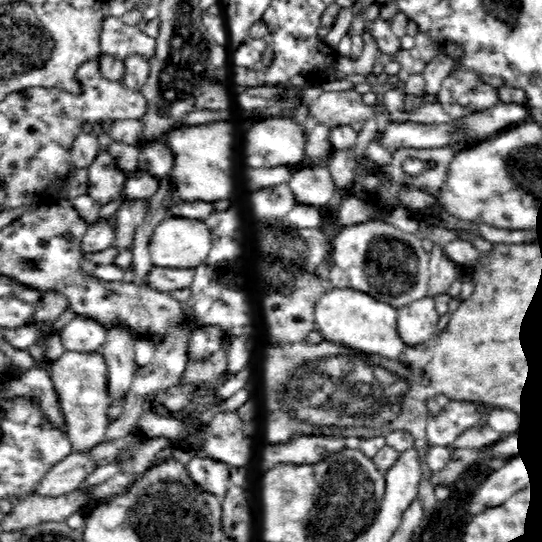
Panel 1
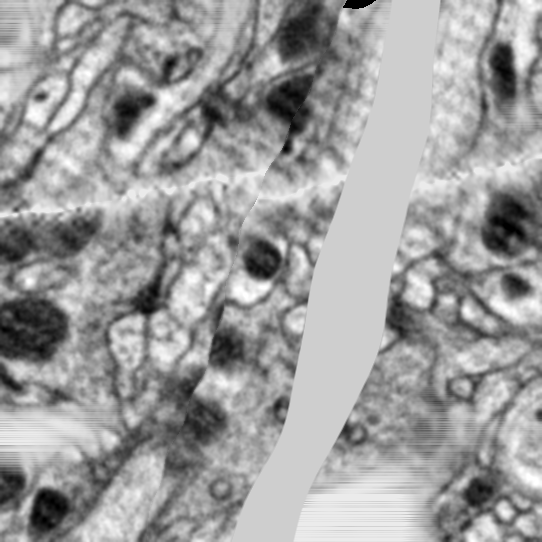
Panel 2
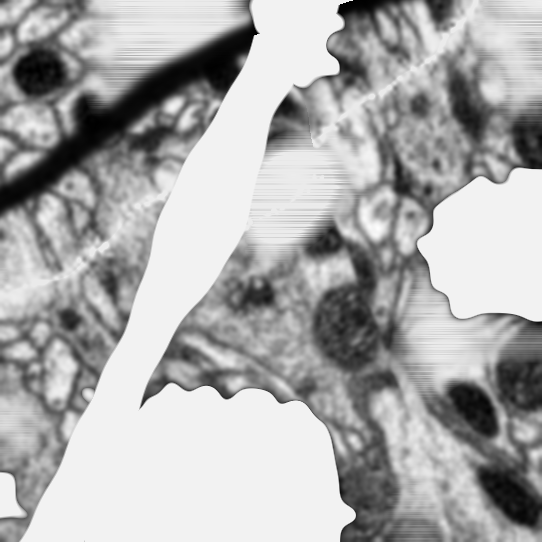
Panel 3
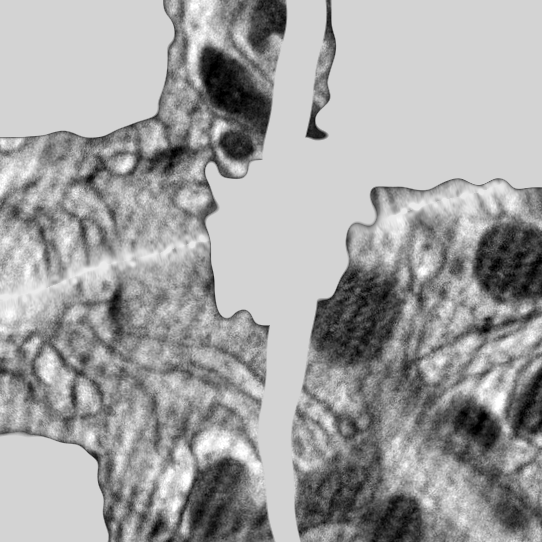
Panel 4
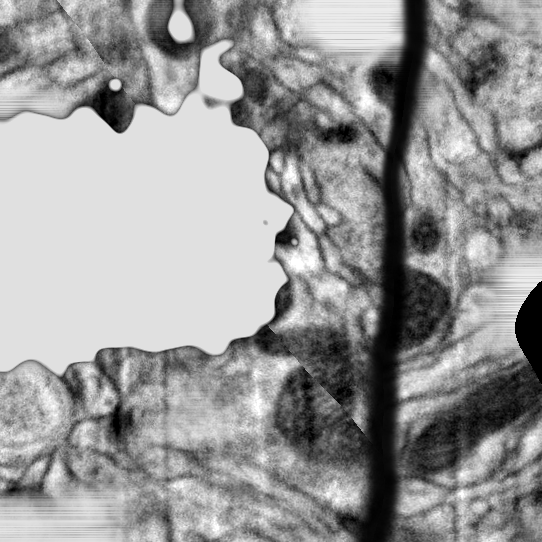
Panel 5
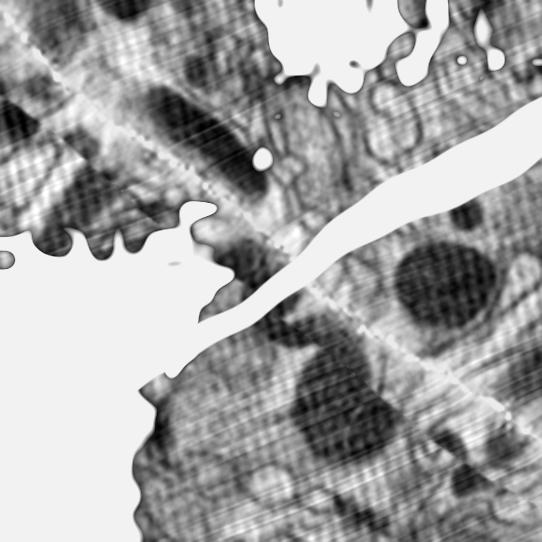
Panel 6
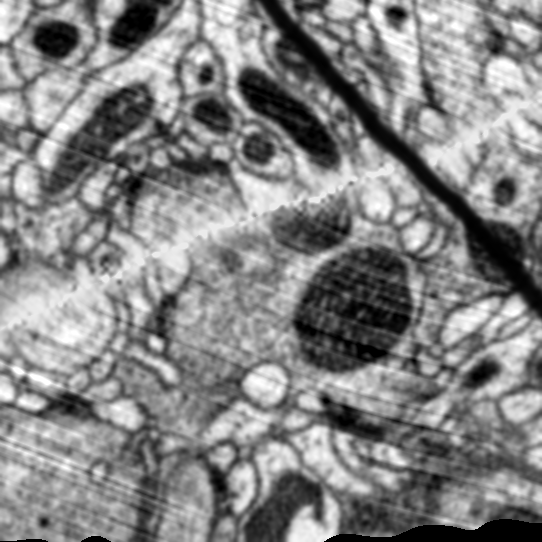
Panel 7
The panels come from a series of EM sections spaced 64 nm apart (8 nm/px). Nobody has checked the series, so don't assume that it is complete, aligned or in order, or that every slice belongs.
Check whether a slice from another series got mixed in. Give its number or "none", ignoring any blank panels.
1

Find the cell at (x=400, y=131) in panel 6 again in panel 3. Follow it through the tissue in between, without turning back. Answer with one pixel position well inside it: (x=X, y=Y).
(x=492, y=86)

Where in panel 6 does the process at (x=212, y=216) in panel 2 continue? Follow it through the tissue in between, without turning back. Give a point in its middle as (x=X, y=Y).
(x=258, y=134)

